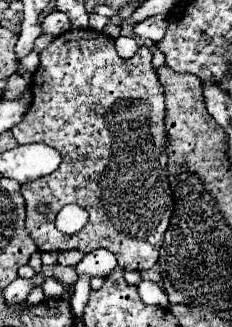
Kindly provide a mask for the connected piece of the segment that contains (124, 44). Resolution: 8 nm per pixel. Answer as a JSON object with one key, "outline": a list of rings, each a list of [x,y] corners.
{"outline":[[[117,37],[115,39],[115,47],[117,47],[117,53],[123,57],[123,59],[129,59],[135,51],[137,51],[137,47],[139,47],[139,43],[133,39],[133,37]]]}

